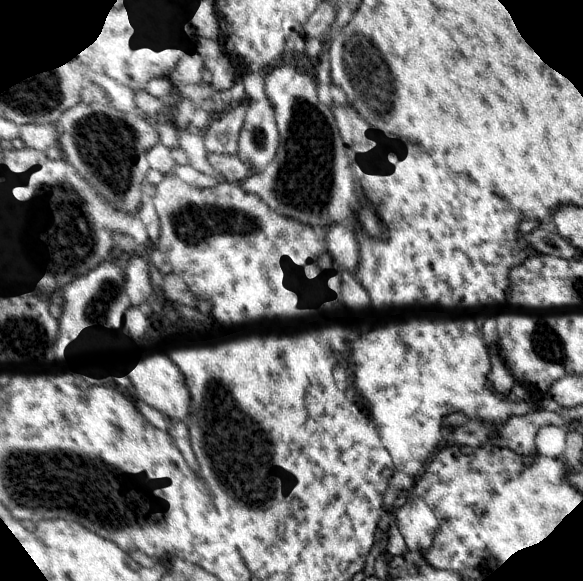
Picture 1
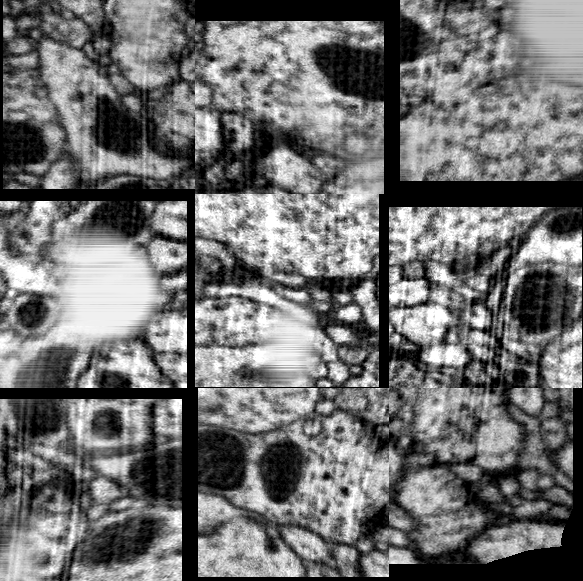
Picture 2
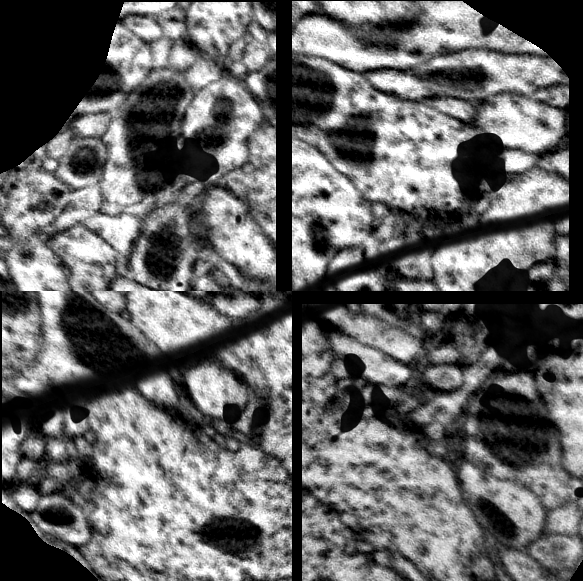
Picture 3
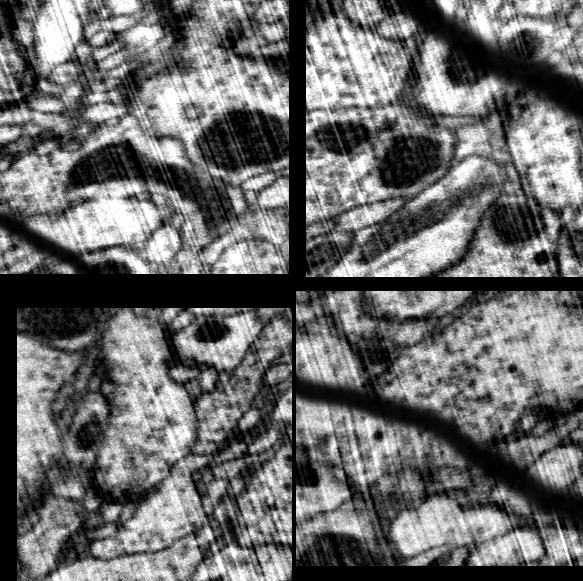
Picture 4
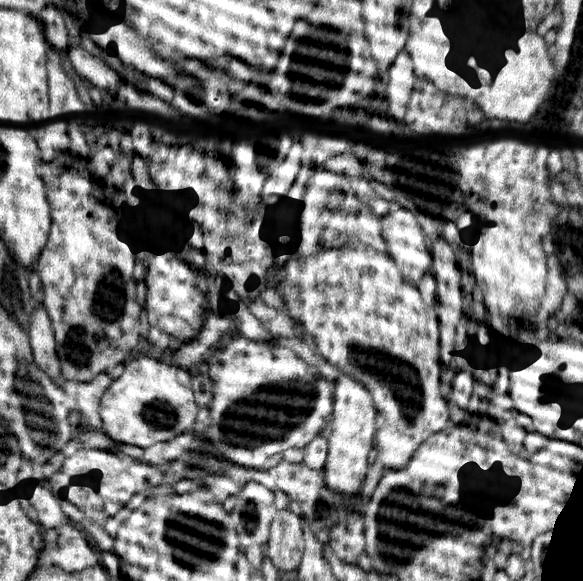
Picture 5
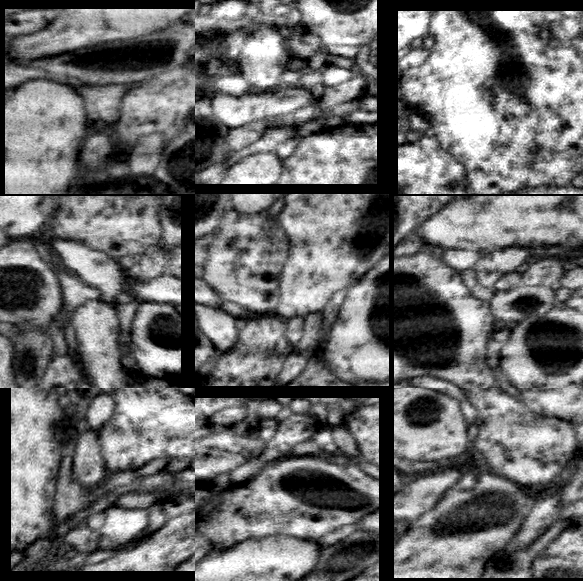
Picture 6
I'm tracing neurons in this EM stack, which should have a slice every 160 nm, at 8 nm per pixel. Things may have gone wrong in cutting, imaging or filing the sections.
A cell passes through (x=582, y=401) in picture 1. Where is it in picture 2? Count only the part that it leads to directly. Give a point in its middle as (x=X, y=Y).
(x=526, y=394)

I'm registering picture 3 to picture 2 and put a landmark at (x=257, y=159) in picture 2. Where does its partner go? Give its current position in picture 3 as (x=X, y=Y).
(x=178, y=378)

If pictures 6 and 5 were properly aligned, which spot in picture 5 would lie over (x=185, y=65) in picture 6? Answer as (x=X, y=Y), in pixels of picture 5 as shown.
(x=530, y=166)

